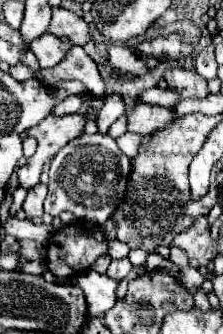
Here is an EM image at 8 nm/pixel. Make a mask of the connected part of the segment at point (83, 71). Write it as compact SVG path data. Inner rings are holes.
M74 46L62 64L48 70L40 70L36 78L46 86L52 86L56 80L80 80L88 88L88 92L94 94L96 98L106 96L106 86L98 72L98 66L82 50L82 46Z

